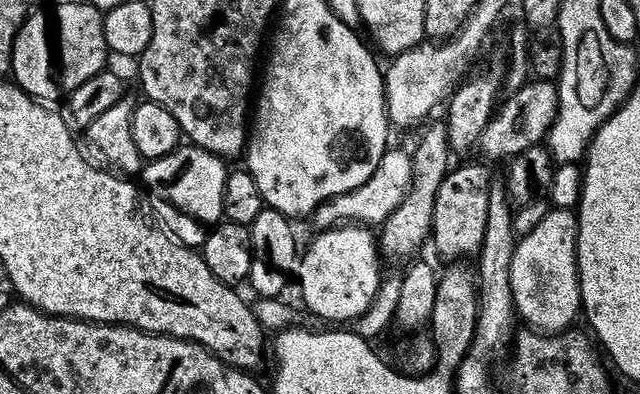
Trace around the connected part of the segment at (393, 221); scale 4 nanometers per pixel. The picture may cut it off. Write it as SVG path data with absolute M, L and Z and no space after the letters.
M429 120L423 126L424 134L416 145L416 150L411 150L412 182L398 207L389 215L383 225L378 229L378 248L383 260L404 261L415 258L420 249L420 244L429 240L432 232L432 216L434 215L434 195L438 195L438 186L450 168L450 150L448 148L448 127L443 120Z

